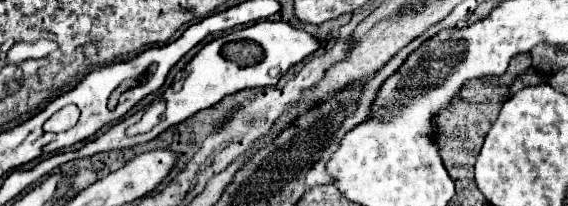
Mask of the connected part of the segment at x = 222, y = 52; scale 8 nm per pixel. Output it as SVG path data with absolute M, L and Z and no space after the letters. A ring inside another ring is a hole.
M264 20L264 22L256 22L252 26L246 26L246 28L240 28L240 30L234 30L234 34L228 34L228 36L222 36L222 38L216 38L212 42L208 42L188 64L186 68L176 76L174 84L168 88L168 94L166 94L166 110L164 114L160 116L160 124L157 124L156 128L148 134L142 134L142 136L128 137L125 134L125 130L122 126L128 126L132 122L140 120L142 111L139 111L130 118L126 118L112 126L108 132L104 132L102 136L90 140L88 144L84 144L80 150L74 150L74 152L62 152L62 154L54 154L46 160L42 160L38 166L34 166L32 170L18 170L18 188L26 190L28 186L32 186L34 182L38 182L42 176L50 174L54 168L58 168L60 164L68 162L68 160L74 160L74 158L82 158L82 156L94 156L98 152L108 152L108 150L117 150L122 148L132 148L137 144L144 144L148 140L154 140L160 132L164 132L166 128L174 126L174 124L180 124L184 122L186 118L190 118L192 114L200 112L200 110L206 110L218 102L224 100L224 96L230 96L230 94L236 94L240 90L246 90L246 88L262 88L262 86L268 86L268 84L274 84L274 78L270 78L268 70L278 66L282 68L282 72L286 72L290 66L302 62L306 56L314 54L316 50L320 48L320 40L304 30L298 30L286 22L270 22L270 20Z

